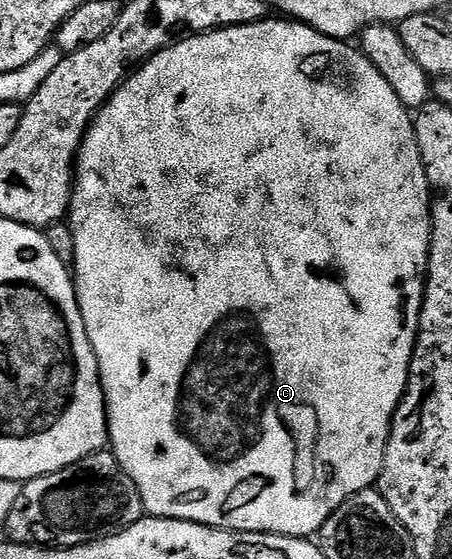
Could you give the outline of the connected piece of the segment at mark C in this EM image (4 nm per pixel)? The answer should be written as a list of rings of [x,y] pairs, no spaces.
[[[269,16],[269,17],[267,17],[267,18],[265,18],[265,19],[264,19],[264,21],[262,21],[262,22],[255,22],[255,23],[254,23],[254,24],[246,24],[246,25],[245,25],[245,26],[228,26],[228,27],[226,27],[226,29],[225,29],[225,30],[209,30],[209,31],[208,31],[208,33],[206,33],[206,34],[189,34],[189,35],[187,35],[187,36],[185,36],[185,37],[183,37],[183,38],[181,38],[181,39],[179,39],[179,40],[177,40],[177,41],[175,41],[175,42],[173,42],[173,43],[172,43],[172,45],[170,45],[170,46],[167,46],[167,47],[166,47],[166,49],[165,49],[165,50],[159,50],[159,52],[157,52],[157,54],[153,54],[153,55],[152,55],[152,57],[151,57],[151,58],[149,58],[149,59],[148,59],[148,61],[146,61],[146,62],[141,62],[141,63],[140,63],[140,65],[139,65],[139,66],[137,66],[137,67],[135,67],[135,69],[133,69],[133,70],[132,70],[132,71],[131,71],[131,73],[129,73],[129,74],[128,74],[128,75],[127,75],[127,77],[125,77],[125,79],[124,79],[124,81],[123,81],[123,82],[121,82],[121,83],[120,83],[120,86],[119,86],[119,87],[118,87],[118,88],[117,88],[117,90],[116,90],[116,91],[114,91],[114,92],[113,92],[113,93],[112,93],[112,94],[111,94],[111,95],[110,95],[110,96],[109,96],[109,97],[108,97],[108,102],[107,102],[107,103],[106,103],[106,105],[104,105],[104,106],[103,106],[103,108],[102,108],[102,109],[101,109],[101,110],[99,110],[99,111],[98,111],[98,112],[97,112],[97,113],[96,113],[96,117],[95,117],[95,118],[93,118],[93,120],[92,120],[92,125],[91,125],[91,126],[89,126],[89,127],[88,127],[88,131],[86,131],[86,133],[85,133],[85,134],[84,134],[84,140],[83,140],[83,142],[81,142],[81,143],[80,143],[80,153],[79,153],[79,154],[77,154],[77,156],[76,156],[76,165],[75,165],[75,167],[74,167],[74,185],[73,185],[73,188],[72,188],[72,204],[71,204],[71,206],[69,206],[69,208],[68,208],[68,216],[67,216],[67,219],[66,219],[66,222],[67,222],[67,224],[68,224],[68,226],[70,226],[70,227],[71,227],[71,230],[72,230],[72,232],[73,232],[73,238],[74,238],[74,256],[75,256],[75,257],[76,257],[76,264],[75,264],[75,267],[74,267],[74,281],[75,281],[75,284],[76,284],[76,299],[77,299],[77,300],[78,300],[78,308],[79,308],[79,309],[80,309],[80,311],[81,311],[81,312],[82,312],[82,320],[83,320],[83,321],[84,321],[84,323],[85,323],[85,324],[86,324],[86,336],[90,336],[90,344],[91,344],[91,345],[92,345],[92,347],[93,347],[93,348],[94,348],[94,356],[95,356],[95,357],[96,357],[96,359],[97,359],[97,360],[98,360],[98,368],[99,368],[99,369],[100,369],[100,382],[101,382],[101,383],[102,383],[102,385],[104,385],[104,401],[105,401],[105,403],[106,403],[106,405],[107,405],[107,408],[108,408],[108,442],[109,442],[109,443],[110,443],[110,449],[111,449],[111,451],[112,451],[112,453],[113,453],[113,454],[115,454],[115,455],[116,455],[116,459],[117,459],[117,460],[118,460],[118,464],[119,464],[119,465],[120,465],[120,467],[122,467],[122,469],[123,469],[123,470],[124,470],[124,475],[125,475],[125,476],[126,476],[126,477],[128,477],[128,478],[129,478],[129,479],[130,479],[130,480],[131,480],[131,481],[132,481],[132,483],[133,483],[133,484],[134,484],[134,485],[136,485],[136,486],[137,486],[137,488],[139,488],[139,489],[140,489],[140,495],[141,495],[141,496],[142,496],[142,504],[143,504],[143,505],[144,505],[144,508],[145,508],[145,511],[147,511],[147,513],[148,513],[148,514],[149,514],[149,515],[151,515],[151,517],[153,517],[153,518],[177,518],[177,519],[178,519],[178,520],[186,520],[186,521],[187,521],[187,522],[197,522],[197,523],[198,523],[198,524],[202,524],[202,525],[203,525],[203,526],[212,526],[212,527],[214,527],[214,528],[215,528],[215,529],[216,529],[216,530],[237,530],[237,531],[238,531],[238,532],[254,532],[254,533],[255,533],[255,534],[281,534],[281,535],[282,535],[282,536],[290,536],[290,537],[291,537],[291,538],[306,538],[306,539],[311,539],[311,538],[312,538],[312,537],[313,537],[313,536],[316,536],[316,535],[319,535],[319,532],[320,532],[320,529],[321,529],[321,528],[322,528],[322,527],[323,527],[323,526],[324,526],[324,525],[325,525],[325,524],[326,524],[326,520],[330,520],[330,516],[331,516],[331,515],[332,515],[332,513],[334,513],[334,512],[335,512],[335,510],[336,510],[336,509],[338,509],[338,507],[339,507],[339,506],[341,506],[341,504],[343,504],[343,503],[344,503],[344,502],[345,502],[345,500],[347,500],[347,499],[348,499],[348,498],[349,498],[349,497],[350,497],[350,496],[354,496],[354,495],[355,495],[355,494],[357,494],[357,493],[358,493],[358,492],[362,492],[362,491],[363,491],[363,490],[366,490],[366,489],[369,489],[369,488],[372,488],[372,487],[375,487],[375,486],[376,486],[376,485],[377,485],[377,482],[378,482],[378,479],[379,479],[379,476],[380,476],[380,473],[381,473],[381,472],[382,472],[382,464],[383,464],[383,463],[384,463],[384,453],[385,453],[385,452],[386,452],[386,444],[387,444],[387,443],[388,443],[388,429],[389,429],[389,428],[391,428],[391,427],[392,427],[392,417],[393,417],[393,416],[394,416],[394,415],[396,415],[396,409],[397,409],[397,408],[398,408],[398,404],[399,404],[399,403],[400,403],[400,397],[402,397],[402,396],[403,396],[403,395],[404,395],[404,389],[405,389],[405,388],[406,388],[406,384],[407,384],[407,383],[408,383],[408,369],[409,369],[409,368],[410,368],[410,364],[411,364],[411,363],[412,363],[412,353],[413,353],[413,352],[414,352],[414,348],[415,348],[415,347],[416,347],[416,333],[417,333],[417,332],[418,332],[418,328],[419,328],[419,327],[420,327],[420,309],[421,309],[421,308],[422,308],[422,304],[423,304],[423,303],[424,303],[424,284],[425,284],[425,281],[426,281],[426,279],[427,279],[427,277],[428,277],[428,253],[429,253],[429,252],[430,252],[430,240],[431,240],[431,239],[432,239],[432,189],[431,189],[431,188],[429,188],[429,186],[428,186],[428,177],[427,177],[427,176],[426,176],[426,168],[425,168],[425,167],[424,167],[424,165],[423,165],[423,164],[422,164],[422,156],[421,156],[421,155],[420,155],[420,153],[419,153],[419,152],[418,152],[418,140],[417,140],[417,139],[416,139],[416,124],[415,124],[415,121],[414,121],[414,118],[413,118],[413,115],[412,115],[412,114],[411,114],[411,113],[410,113],[410,112],[409,112],[409,110],[407,110],[407,109],[406,109],[406,108],[405,108],[405,107],[404,107],[404,105],[403,105],[403,104],[402,104],[402,100],[398,100],[398,96],[397,96],[397,94],[396,94],[396,93],[394,93],[394,88],[390,88],[390,84],[386,84],[386,76],[382,76],[382,72],[378,72],[378,68],[374,68],[374,64],[370,64],[370,60],[369,60],[369,59],[368,59],[368,57],[367,57],[367,56],[365,56],[365,54],[364,54],[364,51],[363,51],[363,50],[361,50],[361,49],[359,49],[359,48],[357,48],[357,47],[356,47],[356,46],[355,46],[355,45],[352,45],[352,44],[349,44],[349,43],[348,43],[348,42],[347,42],[347,41],[344,41],[344,40],[341,40],[341,39],[339,39],[339,38],[331,38],[331,37],[330,37],[330,36],[326,36],[326,35],[325,35],[325,34],[323,34],[323,33],[322,33],[322,32],[318,32],[318,31],[317,31],[317,30],[315,30],[315,29],[314,29],[314,28],[310,28],[310,27],[309,27],[309,26],[306,26],[306,25],[304,25],[304,23],[303,23],[303,22],[298,22],[298,21],[295,21],[295,20],[289,20],[289,19],[287,19],[287,18],[285,18],[285,17],[283,17],[283,16]]]

